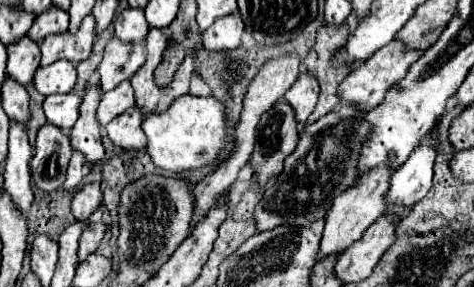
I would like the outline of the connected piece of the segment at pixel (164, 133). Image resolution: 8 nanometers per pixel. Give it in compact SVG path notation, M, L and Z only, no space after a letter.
M183 95L161 115L147 115L143 131L147 135L147 153L155 167L171 175L197 171L207 165L217 167L235 147L235 139L227 131L227 107L215 97Z

